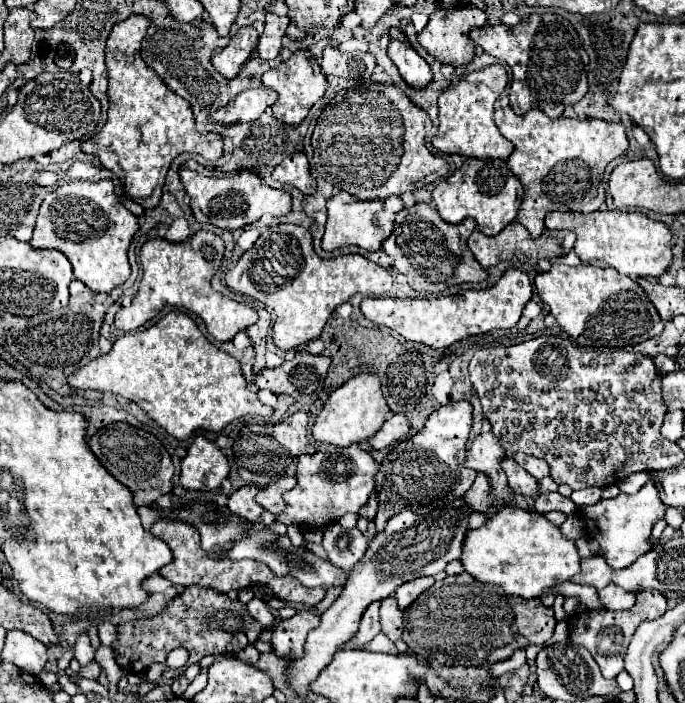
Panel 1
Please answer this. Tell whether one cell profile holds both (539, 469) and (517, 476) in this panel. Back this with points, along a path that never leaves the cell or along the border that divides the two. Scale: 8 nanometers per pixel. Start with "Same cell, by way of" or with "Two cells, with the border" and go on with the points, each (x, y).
Two cells, with the border (513, 457), (522, 468), (526, 469), (526, 472), (529, 472), (539, 481)

